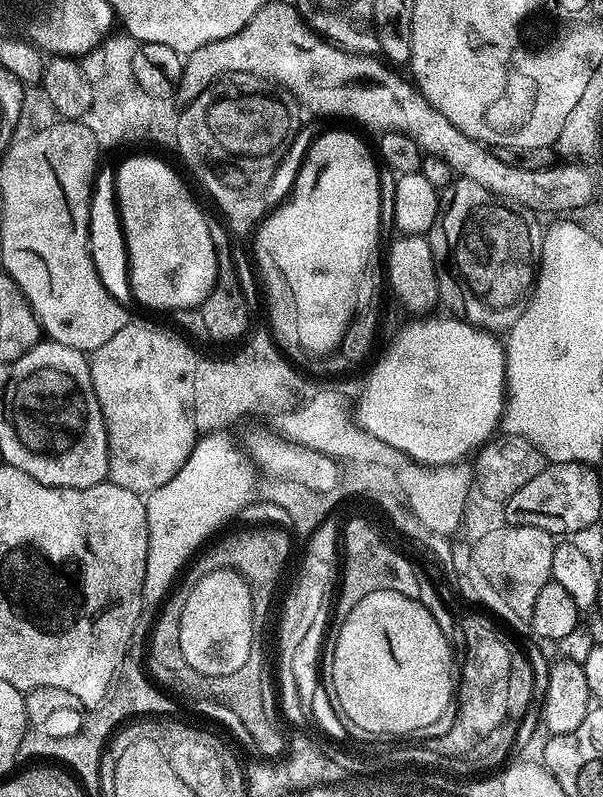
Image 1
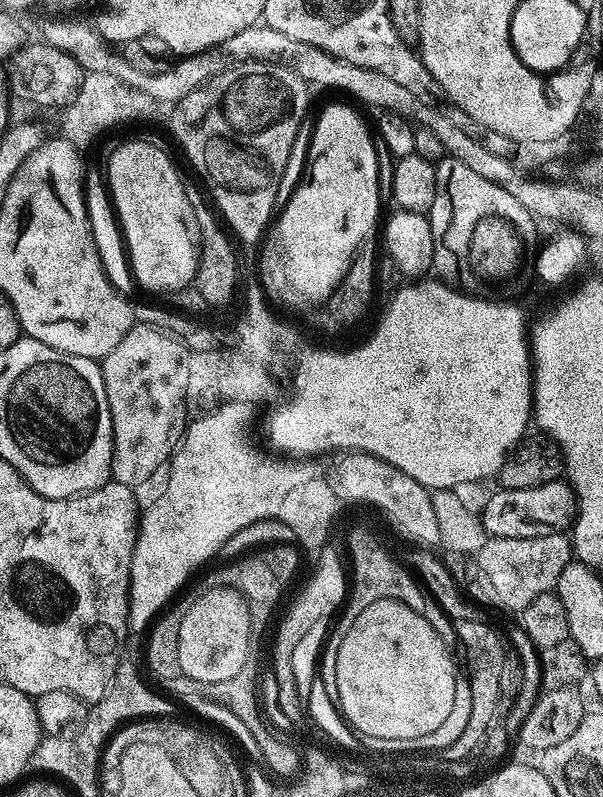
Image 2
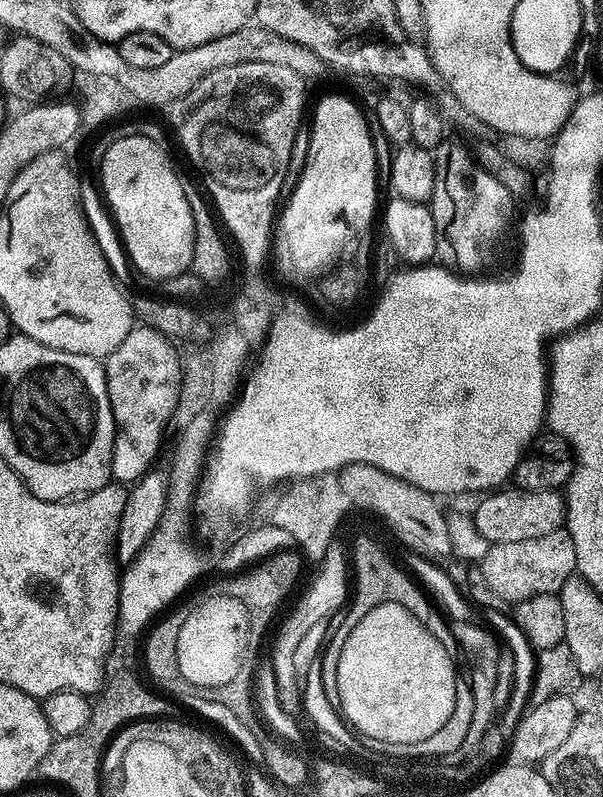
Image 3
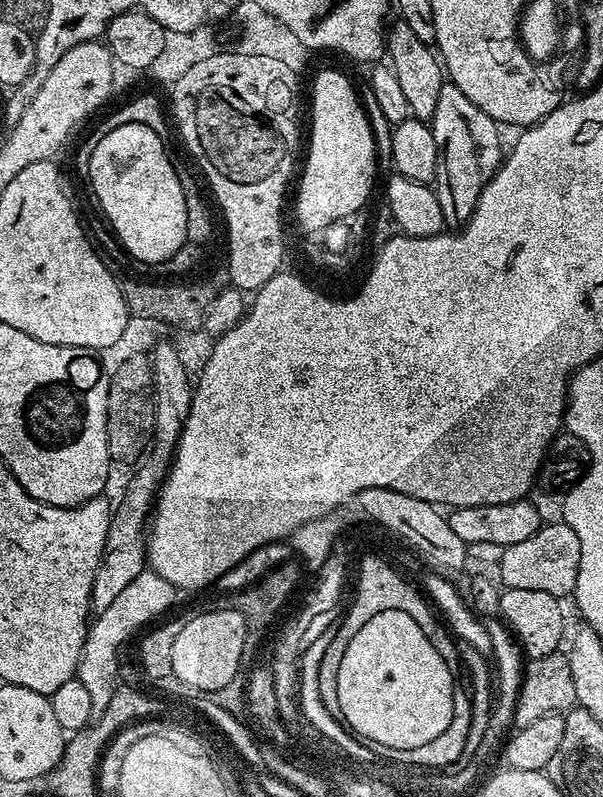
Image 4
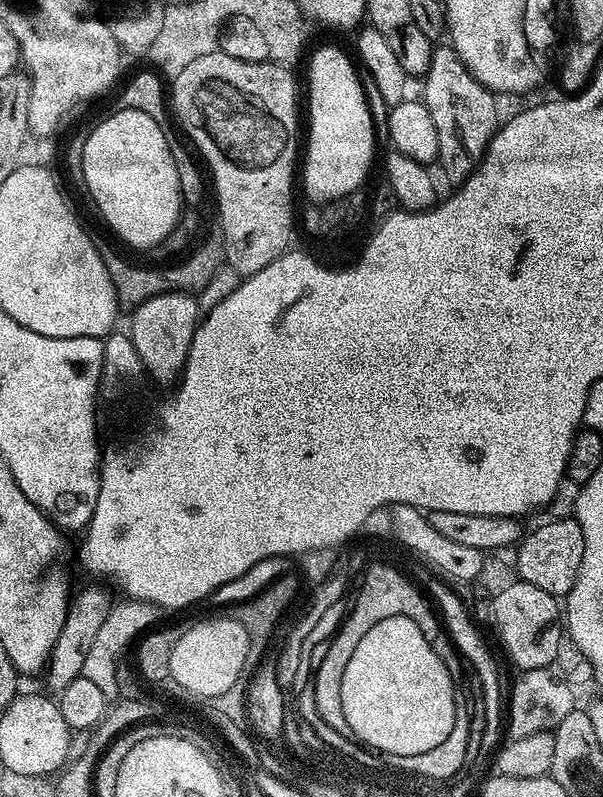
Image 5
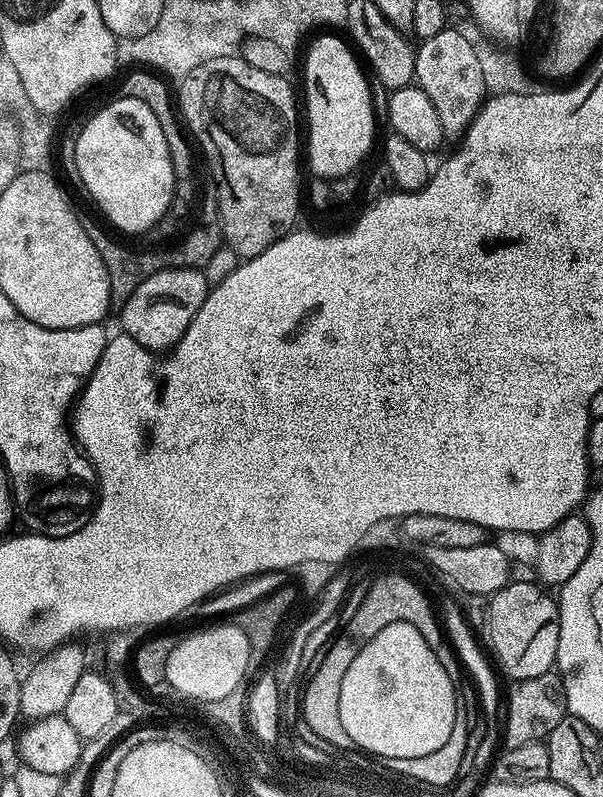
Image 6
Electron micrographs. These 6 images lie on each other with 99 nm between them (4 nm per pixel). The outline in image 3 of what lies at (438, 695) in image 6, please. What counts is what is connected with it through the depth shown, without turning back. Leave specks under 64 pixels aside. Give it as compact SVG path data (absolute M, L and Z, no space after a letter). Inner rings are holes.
M397 604L374 606L374 610L370 610L368 620L363 620L360 628L352 631L352 640L348 640L347 646L342 646L342 658L338 658L340 696L344 696L344 708L348 708L348 716L352 716L352 720L356 720L356 724L360 724L364 732L376 732L376 734L384 732L384 740L416 740L416 732L430 732L432 724L440 724L440 716L448 716L448 708L453 708L453 687L458 682L458 676L456 676L456 664L452 659L454 659L453 653L448 652L446 646L438 642L438 638L428 636L428 631L424 632L424 628L420 628L420 624L416 624L416 620L408 616L408 608Z

